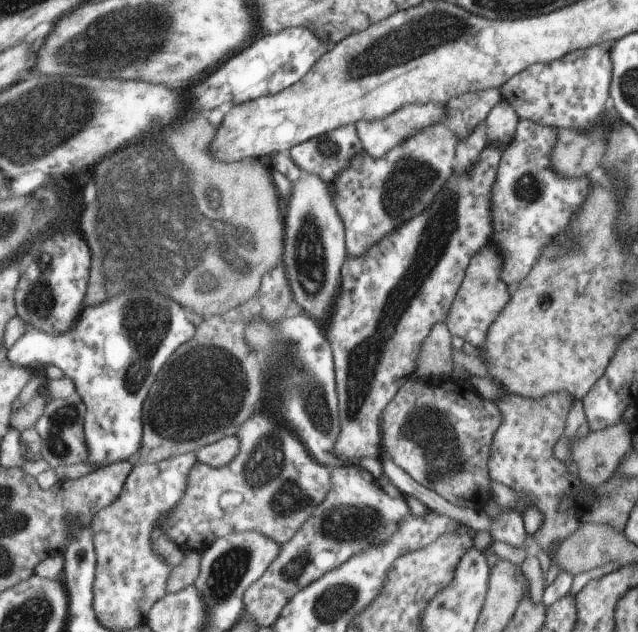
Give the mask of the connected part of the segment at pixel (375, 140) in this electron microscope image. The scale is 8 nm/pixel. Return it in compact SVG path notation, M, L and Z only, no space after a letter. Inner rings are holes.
M437 103L412 104L398 107L382 119L358 121L354 125L361 147L373 158L382 157L387 151L412 135L415 131L439 122L445 106Z

